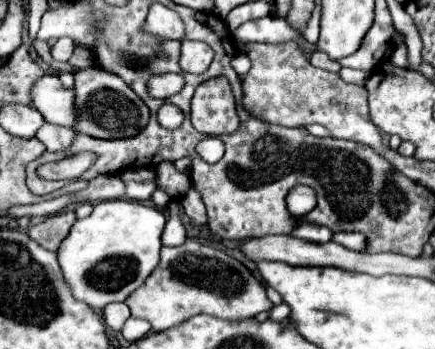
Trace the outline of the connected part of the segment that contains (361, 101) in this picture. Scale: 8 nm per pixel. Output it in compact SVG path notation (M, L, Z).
M237 41L237 49L251 59L251 69L241 79L243 107L251 115L281 127L307 127L319 123L337 139L363 143L381 153L383 141L377 127L371 123L365 87L345 83L339 73L313 67L301 47L293 41L275 45Z

